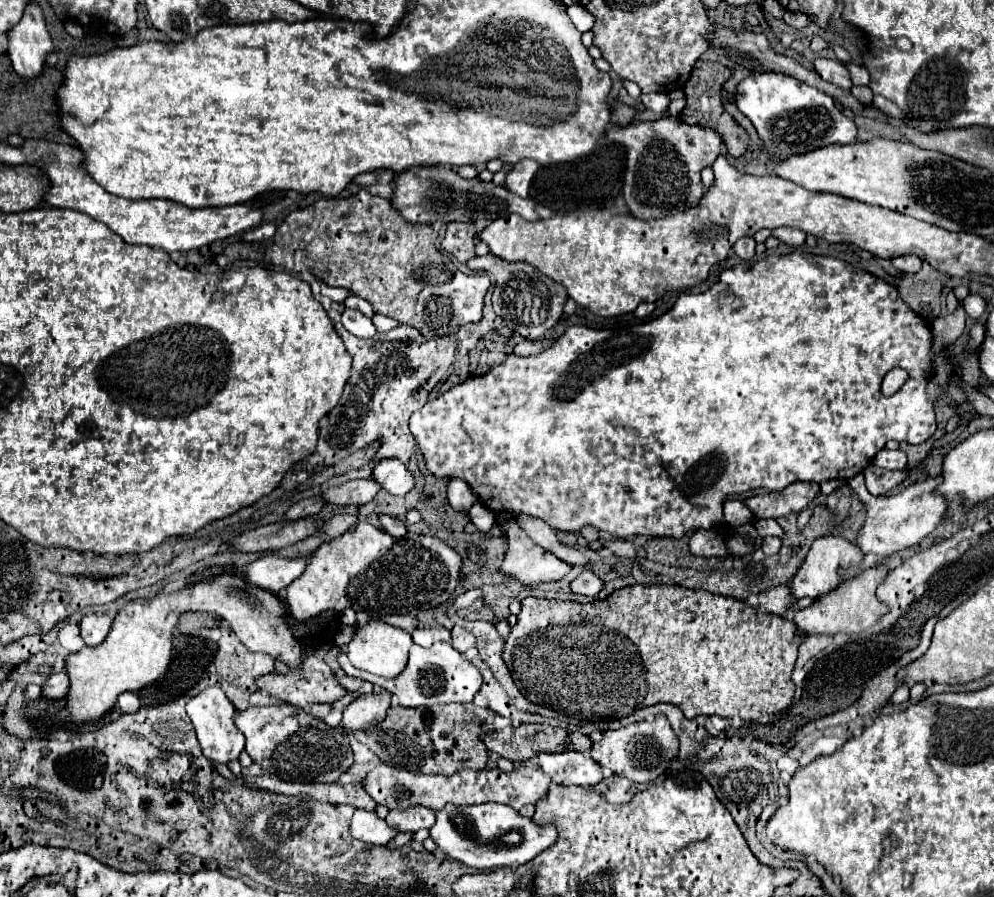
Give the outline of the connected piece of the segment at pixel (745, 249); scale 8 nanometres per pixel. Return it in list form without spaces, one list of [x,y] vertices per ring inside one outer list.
[[[742,237],[738,239],[738,243],[734,245],[734,253],[740,257],[740,259],[752,259],[754,257],[754,247],[756,247],[756,241],[752,237]]]

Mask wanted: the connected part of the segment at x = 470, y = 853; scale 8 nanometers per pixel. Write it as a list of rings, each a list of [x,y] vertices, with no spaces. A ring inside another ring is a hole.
[[[480,803],[480,805],[446,805],[436,813],[436,823],[428,829],[430,839],[438,849],[446,851],[452,859],[466,863],[468,867],[494,869],[494,867],[518,867],[534,859],[538,853],[552,847],[558,839],[552,825],[540,827],[530,819],[522,817],[512,807],[500,803]],[[510,833],[520,835],[520,843],[510,843]]]

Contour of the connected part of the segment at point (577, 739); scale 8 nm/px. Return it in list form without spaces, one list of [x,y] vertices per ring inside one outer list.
[[[548,723],[506,727],[504,731],[494,731],[490,735],[482,735],[482,741],[486,743],[486,747],[490,747],[490,751],[498,753],[500,757],[504,757],[504,759],[508,759],[512,763],[524,763],[524,761],[528,761],[530,757],[534,757],[538,753],[558,753],[562,749],[586,753],[592,747],[592,741],[584,733],[580,733],[580,731],[570,733],[566,729],[558,729],[558,727],[552,727]]]

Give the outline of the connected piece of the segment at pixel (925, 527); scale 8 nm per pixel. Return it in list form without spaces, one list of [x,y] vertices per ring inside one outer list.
[[[854,477],[848,481],[848,485],[856,491],[856,495],[862,499],[868,515],[864,525],[858,529],[856,533],[856,545],[860,547],[860,551],[864,553],[864,559],[860,565],[856,567],[848,567],[848,569],[840,569],[840,577],[842,581],[854,579],[858,577],[862,571],[880,565],[884,559],[888,559],[890,555],[914,547],[918,545],[928,533],[932,533],[936,529],[936,525],[942,519],[942,499],[938,499],[938,495],[934,495],[934,487],[938,485],[938,477],[936,479],[924,479],[918,481],[914,485],[910,485],[908,489],[900,491],[898,495],[882,495],[882,497],[874,497],[866,491],[866,485],[862,483],[862,477]]]

